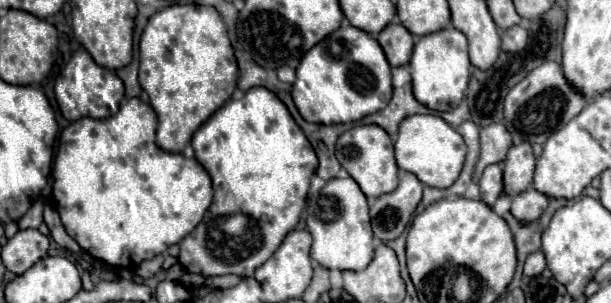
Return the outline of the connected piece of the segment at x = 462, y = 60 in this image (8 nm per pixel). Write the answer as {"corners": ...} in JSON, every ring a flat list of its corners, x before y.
{"corners":[[448,26,440,32,418,38,414,44,414,50,412,50,410,70,412,70,414,96,416,96,416,100,420,100,420,104,428,106,430,110,438,110,438,112,456,108,460,104,460,100,464,98,464,90,466,90,468,78,470,78,466,36,460,30]]}

